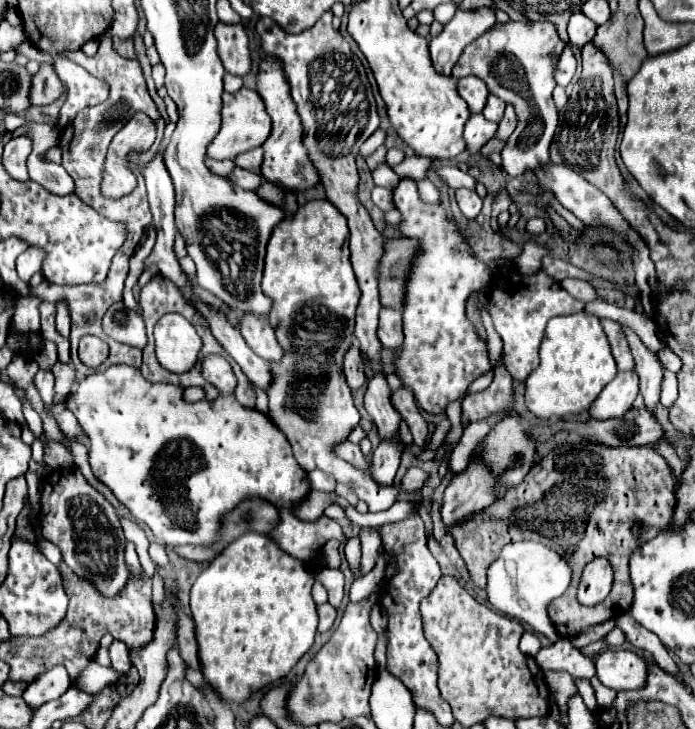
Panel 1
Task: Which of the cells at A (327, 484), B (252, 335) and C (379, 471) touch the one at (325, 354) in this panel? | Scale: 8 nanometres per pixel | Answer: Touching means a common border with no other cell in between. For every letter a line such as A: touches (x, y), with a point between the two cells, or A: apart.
A: touches (325, 472)
B: touches (279, 346)
C: touches (377, 481)

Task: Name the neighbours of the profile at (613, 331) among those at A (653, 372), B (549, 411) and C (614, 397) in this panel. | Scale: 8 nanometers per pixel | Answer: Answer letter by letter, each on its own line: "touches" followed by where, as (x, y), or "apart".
A: touches (629, 346)
B: touches (609, 344)
C: touches (625, 371)

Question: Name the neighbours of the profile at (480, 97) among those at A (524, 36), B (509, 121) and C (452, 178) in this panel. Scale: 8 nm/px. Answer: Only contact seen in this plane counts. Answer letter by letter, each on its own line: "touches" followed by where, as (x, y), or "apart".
A: touches (479, 78)
B: apart
C: apart

